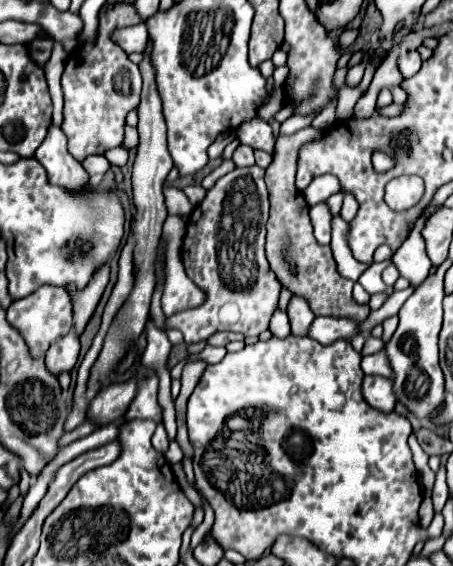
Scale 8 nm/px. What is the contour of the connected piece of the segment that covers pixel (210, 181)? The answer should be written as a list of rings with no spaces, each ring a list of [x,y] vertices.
[[[227,162],[222,163],[218,168],[216,168],[213,172],[207,175],[201,185],[206,189],[212,188],[215,183],[224,175],[231,171],[230,165]]]

